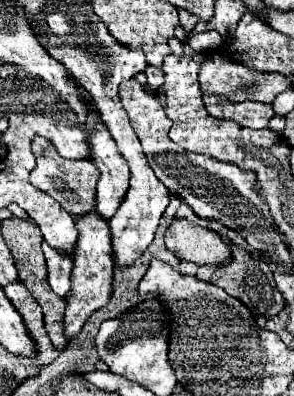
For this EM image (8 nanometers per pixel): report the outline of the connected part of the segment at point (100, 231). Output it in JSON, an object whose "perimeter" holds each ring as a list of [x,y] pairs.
{"perimeter":[[[89,212],[77,218],[77,230],[79,230],[79,240],[77,240],[75,254],[73,254],[75,264],[73,264],[73,274],[71,274],[73,286],[71,286],[71,294],[65,296],[67,308],[65,308],[65,318],[63,318],[67,340],[73,340],[81,332],[89,316],[97,312],[99,308],[103,308],[111,300],[111,294],[113,294],[113,266],[115,264],[113,264],[111,232],[107,228],[107,222],[97,212]]]}

